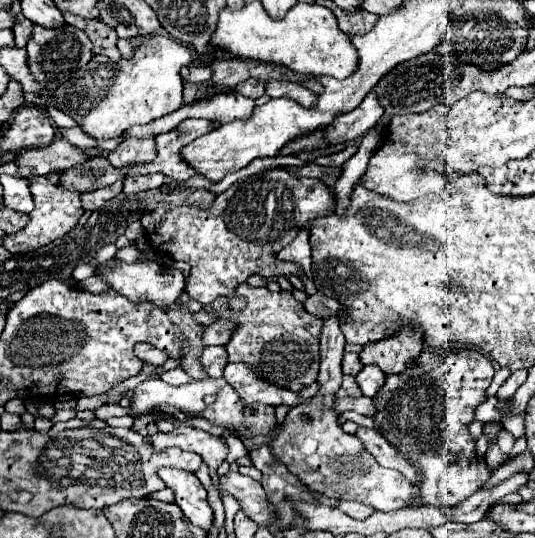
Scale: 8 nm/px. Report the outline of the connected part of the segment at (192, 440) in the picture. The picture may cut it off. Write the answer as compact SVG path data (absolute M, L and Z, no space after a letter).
M178 425L172 433L152 435L150 441L154 445L154 451L164 451L168 447L178 447L182 451L198 453L202 457L202 461L208 465L208 473L210 473L214 483L218 481L216 469L220 467L220 463L228 455L228 445L224 443L222 437L214 437L214 435L210 435L202 429L186 427L186 425Z

